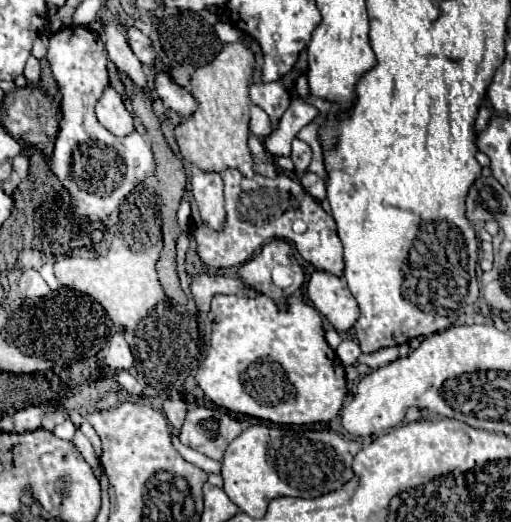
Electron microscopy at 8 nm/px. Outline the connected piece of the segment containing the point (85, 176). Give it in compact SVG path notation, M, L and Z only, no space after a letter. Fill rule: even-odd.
M65 27L49 39L47 53L51 71L59 83L61 91L61 113L59 133L55 139L55 151L51 159L51 169L71 193L71 213L85 223L81 229L81 239L73 239L71 247L89 247L91 243L101 243L103 225L119 209L119 205L129 195L129 185L145 181L155 169L155 159L151 145L139 133L127 137L115 137L95 117L95 105L109 87L107 79L107 51L99 33L87 27Z

